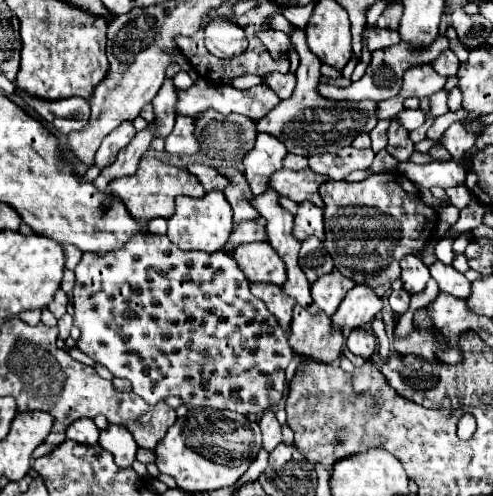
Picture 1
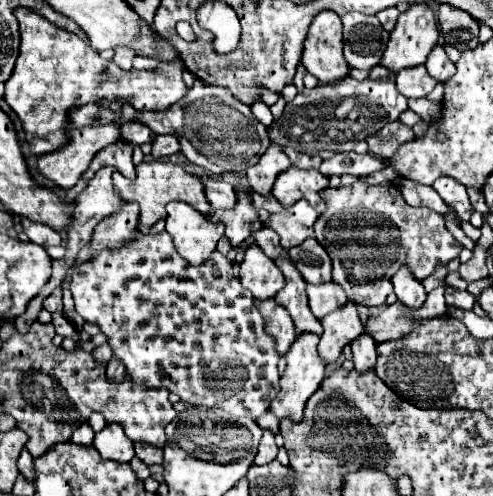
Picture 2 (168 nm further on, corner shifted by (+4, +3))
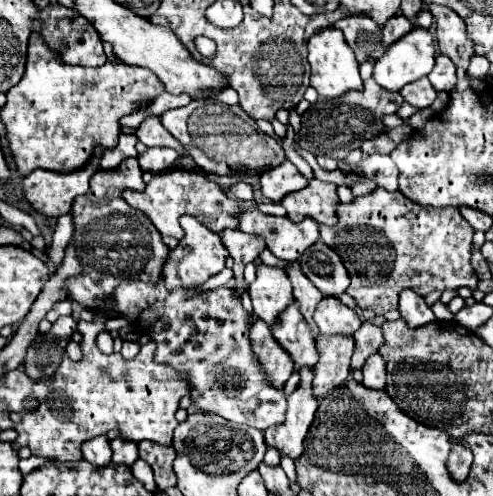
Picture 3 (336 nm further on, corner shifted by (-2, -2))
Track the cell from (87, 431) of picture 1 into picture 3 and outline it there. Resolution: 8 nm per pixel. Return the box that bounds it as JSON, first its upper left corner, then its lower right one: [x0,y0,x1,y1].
[81,435,111,465]

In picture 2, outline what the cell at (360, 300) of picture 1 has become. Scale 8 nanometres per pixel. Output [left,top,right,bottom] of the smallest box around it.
[319,302,363,364]

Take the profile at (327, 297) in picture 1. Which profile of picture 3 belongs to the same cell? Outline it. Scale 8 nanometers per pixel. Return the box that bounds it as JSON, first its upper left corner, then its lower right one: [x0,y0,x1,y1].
[313,297,359,335]

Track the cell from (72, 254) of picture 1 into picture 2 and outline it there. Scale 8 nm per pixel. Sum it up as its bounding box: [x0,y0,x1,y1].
[23,220,61,246]

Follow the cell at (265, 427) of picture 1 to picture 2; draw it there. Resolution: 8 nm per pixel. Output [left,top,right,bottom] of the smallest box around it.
[253,430,277,466]

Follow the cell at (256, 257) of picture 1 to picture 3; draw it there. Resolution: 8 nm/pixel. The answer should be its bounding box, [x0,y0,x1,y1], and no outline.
[249,263,293,325]

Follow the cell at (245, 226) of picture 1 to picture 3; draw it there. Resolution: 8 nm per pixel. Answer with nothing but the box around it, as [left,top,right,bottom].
[285,261,323,335]

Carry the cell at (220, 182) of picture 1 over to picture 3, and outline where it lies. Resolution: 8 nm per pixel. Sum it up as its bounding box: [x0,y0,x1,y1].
[233,209,319,261]

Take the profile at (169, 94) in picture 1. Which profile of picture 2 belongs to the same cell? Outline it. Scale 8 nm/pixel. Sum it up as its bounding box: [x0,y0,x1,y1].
[121,122,155,146]

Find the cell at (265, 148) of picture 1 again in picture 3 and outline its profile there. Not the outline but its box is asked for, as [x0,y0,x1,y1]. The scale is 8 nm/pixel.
[261,159,309,203]

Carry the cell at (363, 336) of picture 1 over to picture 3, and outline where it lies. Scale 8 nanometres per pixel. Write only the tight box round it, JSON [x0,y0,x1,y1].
[363,353,385,389]

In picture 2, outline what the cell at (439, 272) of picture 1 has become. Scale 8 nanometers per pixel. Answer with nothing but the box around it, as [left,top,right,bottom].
[445,288,475,310]

